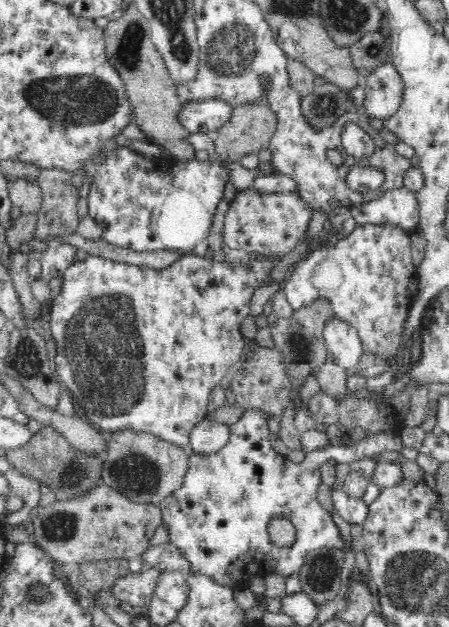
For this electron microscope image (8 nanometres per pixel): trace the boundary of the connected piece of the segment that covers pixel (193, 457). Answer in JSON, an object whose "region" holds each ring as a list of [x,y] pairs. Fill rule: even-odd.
{"region":[[[245,409],[244,413],[242,413],[242,415],[240,415],[240,418],[238,419],[238,421],[236,421],[236,423],[231,425],[231,437],[230,440],[228,441],[228,443],[226,443],[226,445],[224,445],[224,447],[219,448],[218,451],[216,452],[212,452],[211,454],[205,454],[202,452],[196,452],[196,451],[188,451],[188,465],[187,465],[187,470],[185,473],[185,476],[183,477],[183,482],[182,485],[180,487],[178,487],[178,489],[175,489],[168,497],[165,497],[162,501],[161,504],[159,505],[159,523],[156,524],[156,527],[158,525],[162,525],[162,527],[164,527],[164,529],[166,529],[166,535],[168,535],[168,541],[170,543],[176,544],[176,546],[178,546],[178,549],[182,552],[184,552],[184,556],[186,556],[186,558],[188,558],[188,560],[190,560],[190,564],[192,564],[192,567],[190,567],[189,571],[192,572],[198,572],[200,574],[204,574],[204,575],[209,575],[211,577],[212,580],[216,581],[218,584],[221,584],[222,586],[228,587],[228,588],[232,588],[232,589],[237,589],[240,588],[241,586],[247,585],[253,576],[264,576],[264,575],[279,575],[282,579],[288,579],[288,577],[290,575],[295,575],[299,573],[299,569],[302,567],[302,564],[304,563],[304,556],[312,550],[315,549],[322,549],[324,547],[327,547],[328,549],[337,549],[338,551],[346,551],[346,541],[344,541],[344,539],[342,539],[342,533],[340,533],[340,529],[338,529],[338,527],[336,526],[336,523],[332,520],[332,517],[330,516],[330,513],[328,513],[328,511],[326,511],[326,509],[324,509],[324,505],[322,505],[322,503],[320,503],[320,501],[318,501],[318,486],[321,483],[321,478],[320,478],[320,470],[319,467],[321,465],[322,462],[328,461],[330,459],[334,460],[337,464],[342,464],[342,463],[350,463],[352,461],[358,461],[358,460],[363,460],[369,456],[372,456],[373,454],[377,454],[377,453],[383,453],[383,452],[390,452],[390,451],[401,451],[403,444],[402,444],[402,439],[399,433],[395,433],[395,432],[389,432],[387,434],[379,434],[373,438],[363,438],[357,445],[354,446],[350,446],[350,447],[343,447],[343,446],[330,446],[330,448],[324,449],[324,450],[319,450],[316,452],[310,452],[310,453],[306,453],[305,455],[305,460],[301,463],[293,463],[292,461],[290,461],[290,459],[288,459],[286,457],[286,455],[284,454],[280,454],[280,453],[276,453],[276,451],[274,451],[274,449],[272,448],[272,445],[270,444],[270,429],[268,428],[268,420],[269,420],[269,416],[265,411],[262,411],[260,409]],[[278,517],[286,517],[286,519],[290,519],[290,521],[292,521],[292,523],[294,523],[294,527],[296,527],[296,543],[294,543],[294,545],[292,545],[292,547],[286,547],[286,551],[284,551],[284,549],[282,549],[282,547],[274,547],[274,545],[272,545],[272,541],[270,541],[270,537],[268,537],[268,531],[266,531],[266,529],[268,529],[268,525],[270,525],[270,521],[274,521],[274,519],[278,519]]]}

